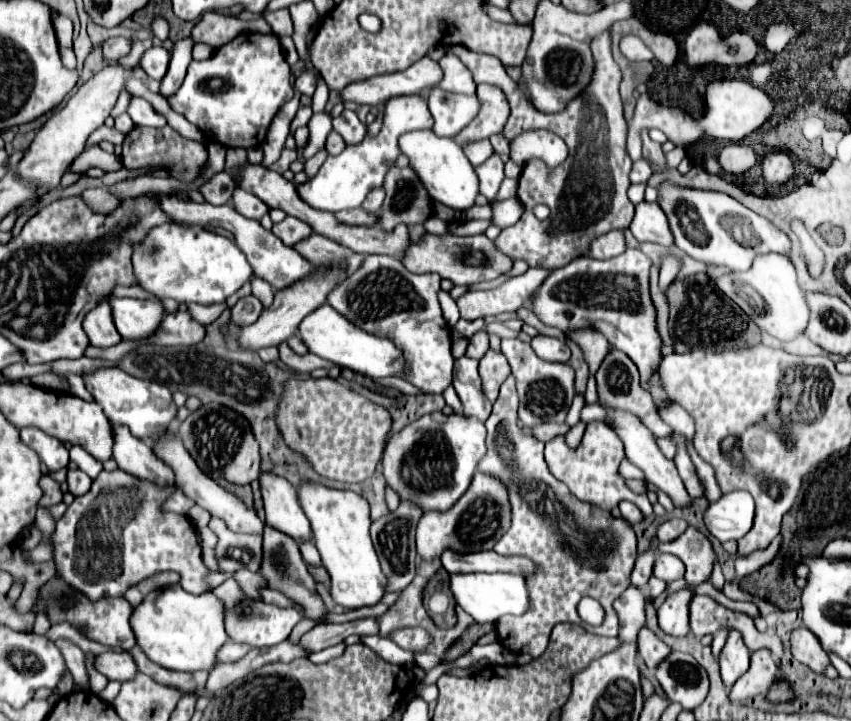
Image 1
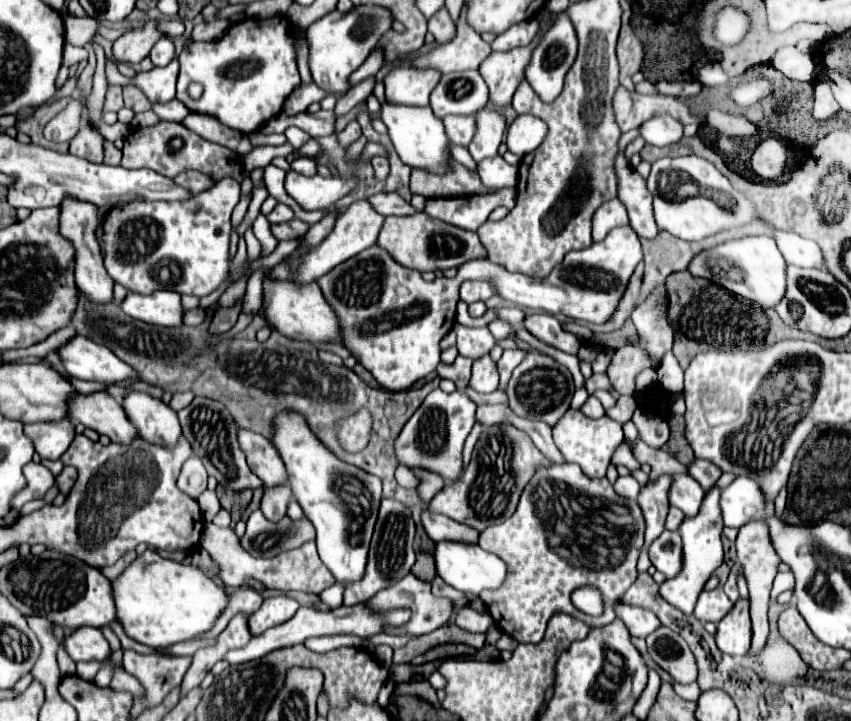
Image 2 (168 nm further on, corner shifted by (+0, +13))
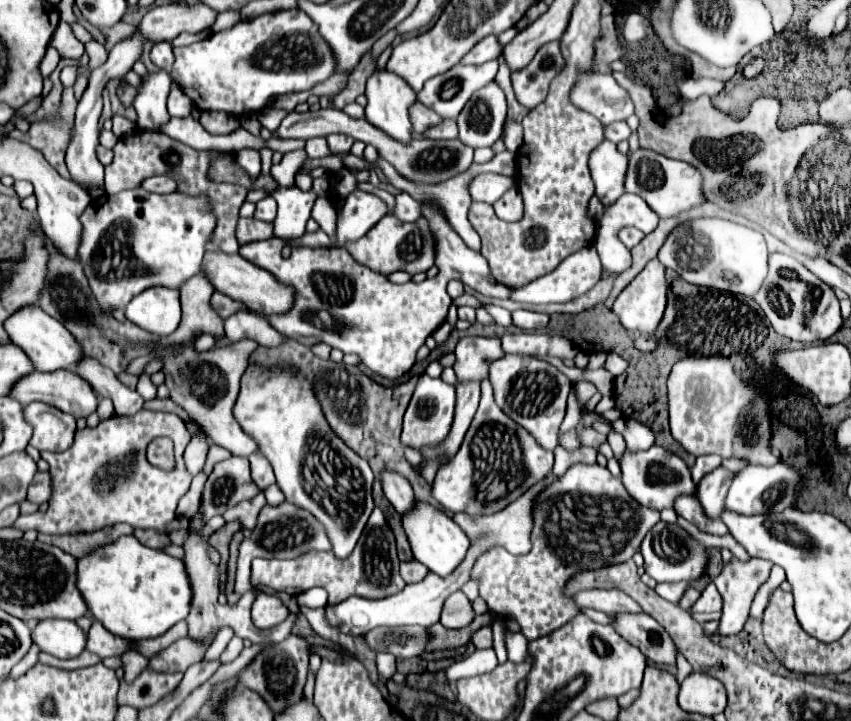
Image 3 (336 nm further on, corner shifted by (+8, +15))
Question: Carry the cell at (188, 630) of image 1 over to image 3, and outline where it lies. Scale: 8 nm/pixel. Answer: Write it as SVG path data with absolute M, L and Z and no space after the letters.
M121 536L77 558L75 584L87 602L89 614L111 634L127 640L157 638L189 614L191 586L183 562L161 550L143 546L135 536Z

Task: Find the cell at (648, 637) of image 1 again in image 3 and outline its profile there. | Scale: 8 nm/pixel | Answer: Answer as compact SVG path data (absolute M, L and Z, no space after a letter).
M617 588L611 590L587 590L587 592L577 592L573 596L575 604L579 604L581 608L595 608L601 610L605 614L619 614L619 612L639 612L639 604L635 600L631 600L631 596L627 596L625 592L619 592Z

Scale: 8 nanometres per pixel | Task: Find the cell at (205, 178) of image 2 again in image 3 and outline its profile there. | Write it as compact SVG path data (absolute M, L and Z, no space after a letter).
M155 176L155 178L147 178L141 184L143 190L147 192L157 192L157 194L171 194L175 192L175 182L167 176Z

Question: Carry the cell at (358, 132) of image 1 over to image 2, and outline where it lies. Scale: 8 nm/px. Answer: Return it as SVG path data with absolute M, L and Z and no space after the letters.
M351 120L351 122L347 124L347 128L339 134L339 142L341 142L343 146L347 146L347 144L353 144L359 136L361 136L359 122L357 122L357 120Z

